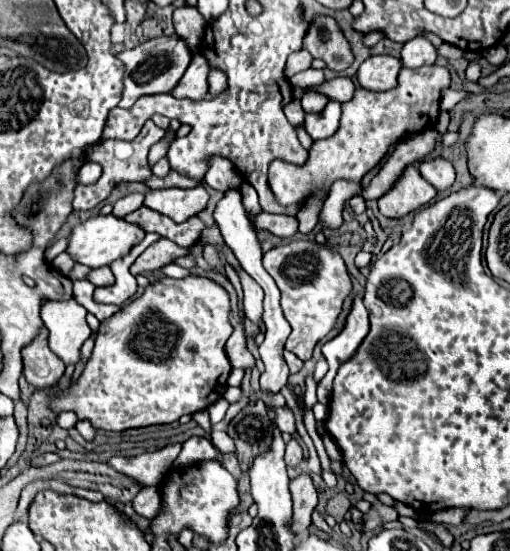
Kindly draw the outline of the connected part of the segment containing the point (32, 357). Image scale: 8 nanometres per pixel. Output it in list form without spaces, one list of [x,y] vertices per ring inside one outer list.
[[[43,328],[41,334],[23,350],[23,376],[27,382],[41,390],[51,388],[59,382],[65,372],[65,364],[49,350],[47,346],[47,330]]]

